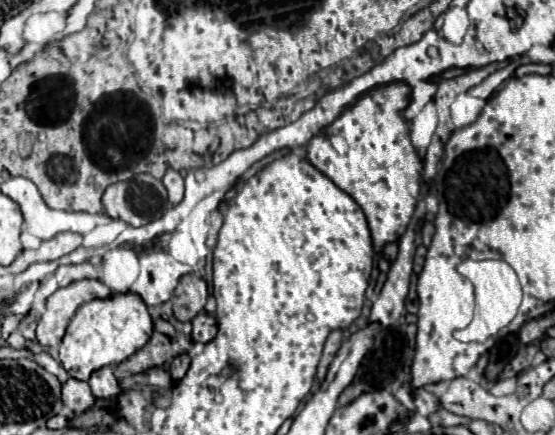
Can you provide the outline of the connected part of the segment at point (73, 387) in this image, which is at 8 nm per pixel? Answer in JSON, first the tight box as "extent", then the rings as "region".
{"extent":[61,377,95,415],"region":[[[69,377],[65,383],[61,383],[61,401],[75,415],[79,415],[93,405],[95,397],[85,381],[77,381],[77,379]]]}

